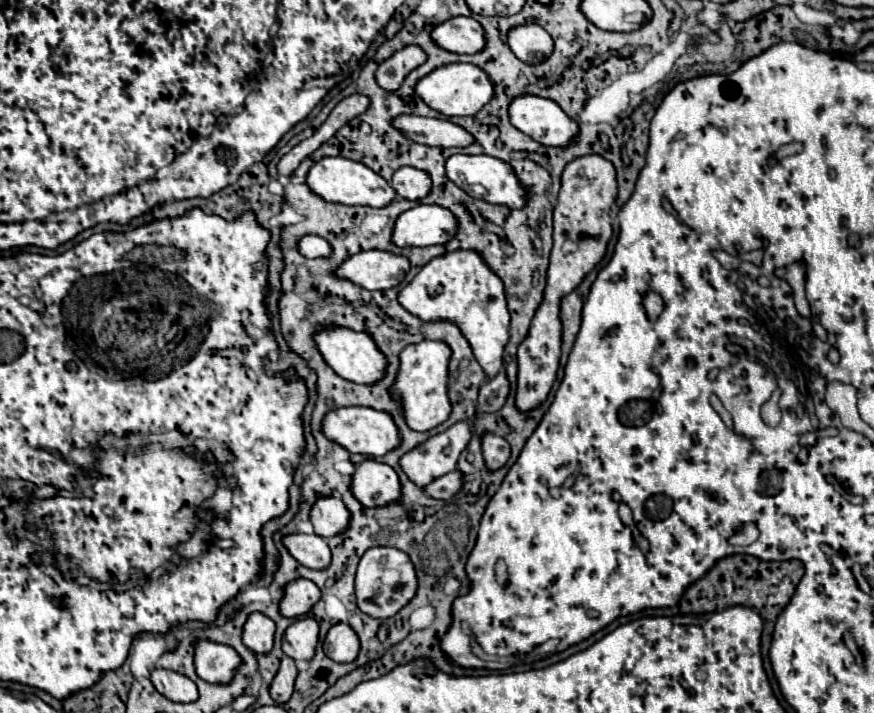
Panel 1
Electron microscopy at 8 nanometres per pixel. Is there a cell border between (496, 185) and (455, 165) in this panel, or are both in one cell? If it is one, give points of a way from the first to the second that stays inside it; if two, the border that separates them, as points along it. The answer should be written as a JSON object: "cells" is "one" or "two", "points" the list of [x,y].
{"cells":"one","points":[[476,175]]}

